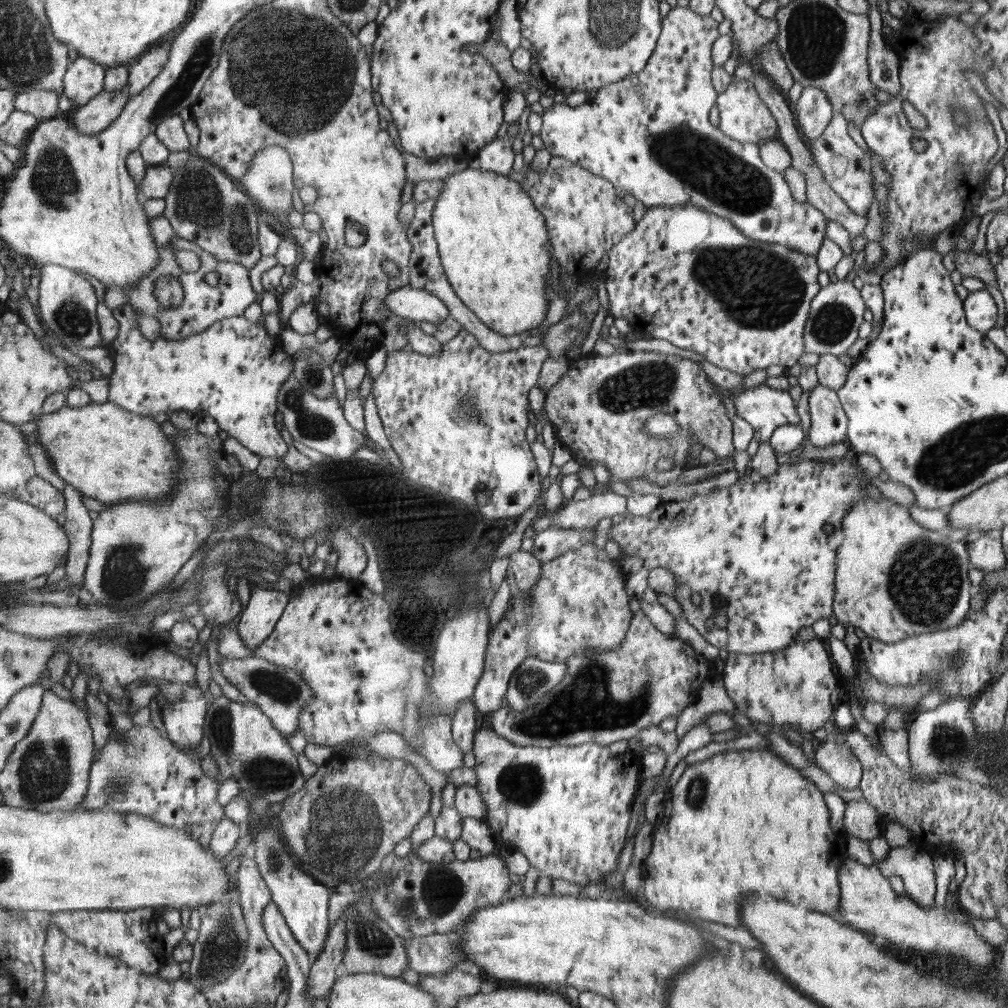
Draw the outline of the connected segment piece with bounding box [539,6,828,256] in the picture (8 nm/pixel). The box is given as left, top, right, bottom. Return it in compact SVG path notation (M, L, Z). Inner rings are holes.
M675 6L668 11L663 17L663 29L659 35L659 42L656 45L655 52L652 53L648 64L644 69L636 75L626 77L622 81L603 86L598 90L596 97L589 100L584 105L577 107L568 106L567 103L554 103L552 107L544 111L542 115L542 127L540 127L540 138L544 143L543 148L550 152L551 156L562 157L570 160L572 163L579 164L581 167L592 171L592 174L603 176L608 181L612 181L616 186L620 187L623 193L630 193L634 198L640 200L642 204L649 207L658 206L680 206L692 205L700 207L712 214L720 215L732 222L732 225L746 235L748 239L760 240L770 244L778 244L786 246L788 249L798 251L804 255L817 255L819 248L823 244L826 237L828 220L810 202L796 202L796 198L792 196L792 192L788 186L787 180L783 173L776 172L772 168L768 168L760 156L760 147L758 144L750 142L740 143L734 138L724 134L718 127L713 126L708 120L710 109L716 104L716 92L712 88L712 80L710 80L710 72L712 72L712 43L719 38L718 33L719 22L715 21L710 15L700 16L692 8L688 6Z

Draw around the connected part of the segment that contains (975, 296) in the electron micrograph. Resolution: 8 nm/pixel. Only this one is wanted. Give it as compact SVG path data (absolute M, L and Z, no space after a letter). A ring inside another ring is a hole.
M987 291L969 293L963 301L963 310L966 314L966 322L974 330L986 334L995 326L998 310L995 301Z

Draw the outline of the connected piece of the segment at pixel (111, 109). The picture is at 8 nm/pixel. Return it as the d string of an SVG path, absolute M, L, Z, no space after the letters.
M128 84L122 90L114 92L103 90L88 101L88 104L71 112L70 118L80 134L94 136L103 132L120 116L129 100L131 99L128 96Z

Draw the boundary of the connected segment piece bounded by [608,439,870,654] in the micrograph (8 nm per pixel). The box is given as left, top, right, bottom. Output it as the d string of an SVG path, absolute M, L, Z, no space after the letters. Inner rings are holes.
M806 439L803 440L796 449L789 452L786 457L780 459L778 469L772 475L763 477L760 482L751 482L749 479L740 478L738 482L730 487L721 488L715 487L713 491L706 495L694 495L690 499L684 501L662 501L658 508L652 513L645 516L635 516L631 513L626 513L624 519L616 525L610 527L608 531L608 540L618 542L618 546L622 548L624 558L638 558L642 560L643 566L646 568L668 568L674 578L676 578L676 589L674 589L674 598L678 604L682 606L682 614L684 618L698 630L698 632L710 643L716 646L719 650L726 650L728 653L740 654L764 654L766 652L774 652L786 648L792 642L797 641L797 633L804 626L812 626L816 620L820 618L830 618L833 616L832 602L834 600L834 582L836 572L836 550L840 548L840 544L844 542L844 529L842 529L842 518L849 511L858 505L866 498L866 486L870 486L870 476L864 475L856 466L852 466L853 452L850 450L846 455L837 462L828 462L822 459L807 459L798 458L807 444ZM829 522L833 526L833 532L826 534L823 530L824 524ZM724 608L728 623L726 628L721 628L716 625L716 612Z

